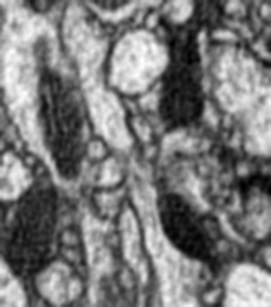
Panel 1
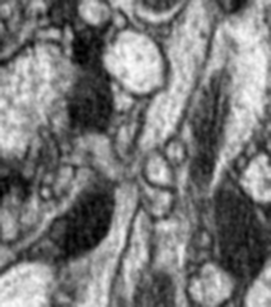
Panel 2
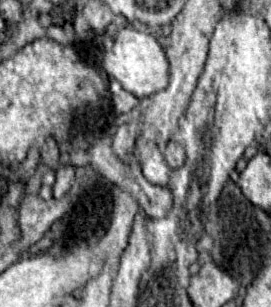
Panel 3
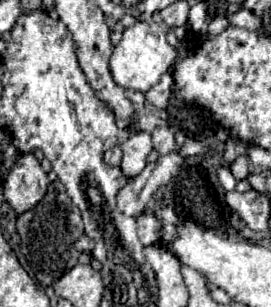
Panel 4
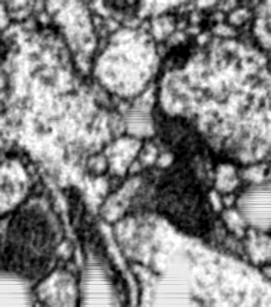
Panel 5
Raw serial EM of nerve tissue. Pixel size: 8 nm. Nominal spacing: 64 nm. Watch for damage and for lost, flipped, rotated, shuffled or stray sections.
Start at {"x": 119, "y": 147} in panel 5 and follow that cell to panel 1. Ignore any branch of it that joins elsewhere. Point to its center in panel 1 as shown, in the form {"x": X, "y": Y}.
{"x": 105, "y": 175}

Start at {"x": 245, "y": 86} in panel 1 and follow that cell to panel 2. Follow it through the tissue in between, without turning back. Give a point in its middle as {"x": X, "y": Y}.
{"x": 20, "y": 96}

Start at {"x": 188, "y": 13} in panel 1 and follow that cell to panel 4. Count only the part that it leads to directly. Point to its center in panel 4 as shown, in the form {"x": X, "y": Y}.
{"x": 173, "y": 16}

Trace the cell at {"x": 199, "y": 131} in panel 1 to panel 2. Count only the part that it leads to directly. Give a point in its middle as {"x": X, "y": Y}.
{"x": 98, "y": 148}

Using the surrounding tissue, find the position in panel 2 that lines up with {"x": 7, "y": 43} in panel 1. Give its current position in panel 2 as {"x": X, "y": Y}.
{"x": 263, "y": 43}

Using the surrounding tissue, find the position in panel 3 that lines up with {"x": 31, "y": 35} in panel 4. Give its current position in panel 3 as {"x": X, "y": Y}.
{"x": 249, "y": 36}

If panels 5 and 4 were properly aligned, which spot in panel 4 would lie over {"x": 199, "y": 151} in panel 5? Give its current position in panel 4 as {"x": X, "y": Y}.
{"x": 214, "y": 142}

